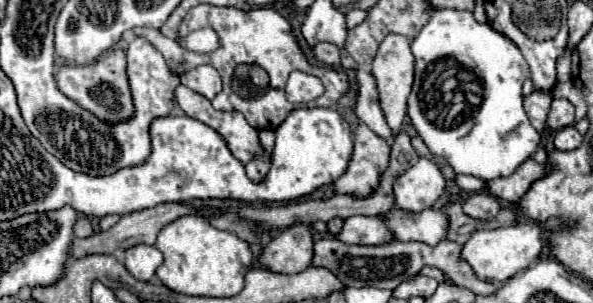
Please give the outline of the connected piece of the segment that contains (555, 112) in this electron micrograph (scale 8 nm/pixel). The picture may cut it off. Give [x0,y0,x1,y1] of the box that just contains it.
[547,100,575,130]

